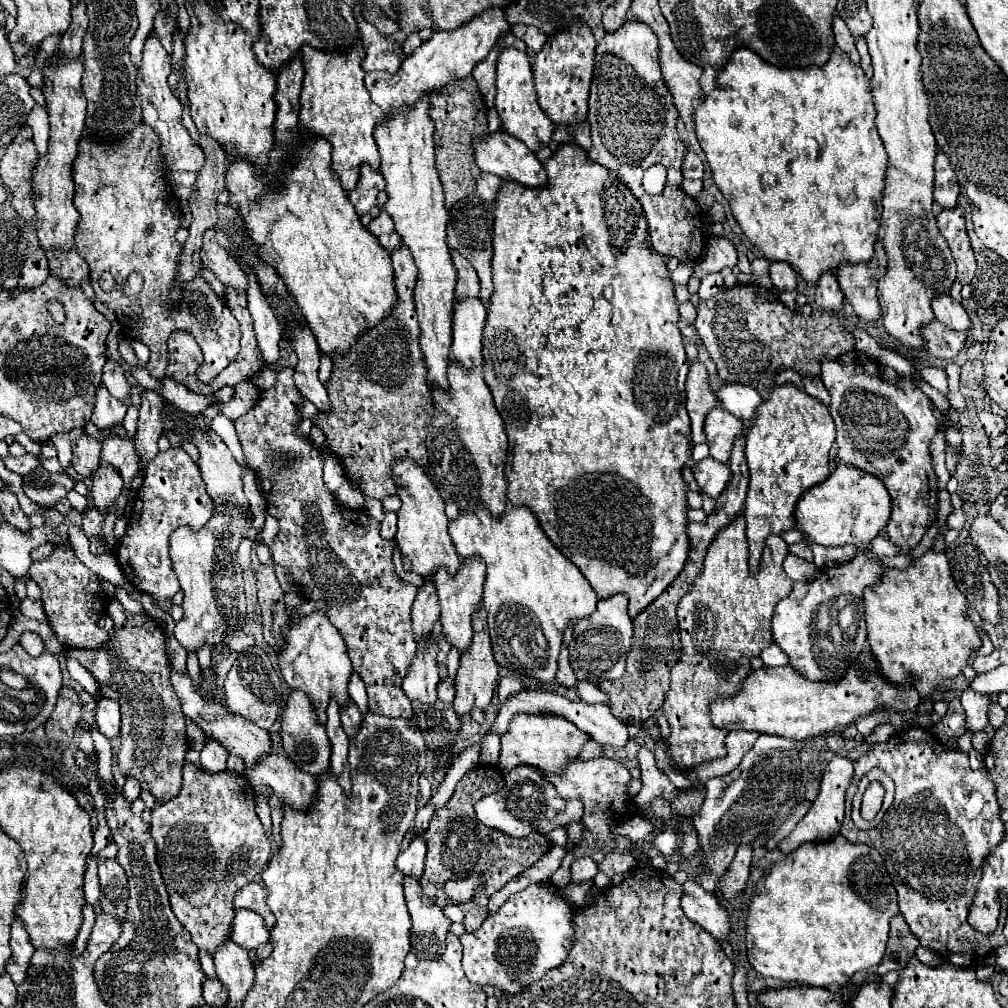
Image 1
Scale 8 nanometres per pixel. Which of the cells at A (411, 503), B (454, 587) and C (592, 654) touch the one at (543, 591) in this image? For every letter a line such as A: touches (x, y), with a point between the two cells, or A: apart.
A: touches (453, 542)
B: touches (485, 570)
C: touches (588, 614)

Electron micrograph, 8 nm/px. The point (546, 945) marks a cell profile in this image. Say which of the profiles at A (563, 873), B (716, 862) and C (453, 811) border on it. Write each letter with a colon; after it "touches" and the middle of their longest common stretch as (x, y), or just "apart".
A: touches (554, 884)
B: apart
C: touches (480, 926)

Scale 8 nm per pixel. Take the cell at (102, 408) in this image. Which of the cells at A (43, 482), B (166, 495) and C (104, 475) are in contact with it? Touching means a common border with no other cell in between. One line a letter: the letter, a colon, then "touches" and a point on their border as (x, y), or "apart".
A: apart
B: apart
C: apart

